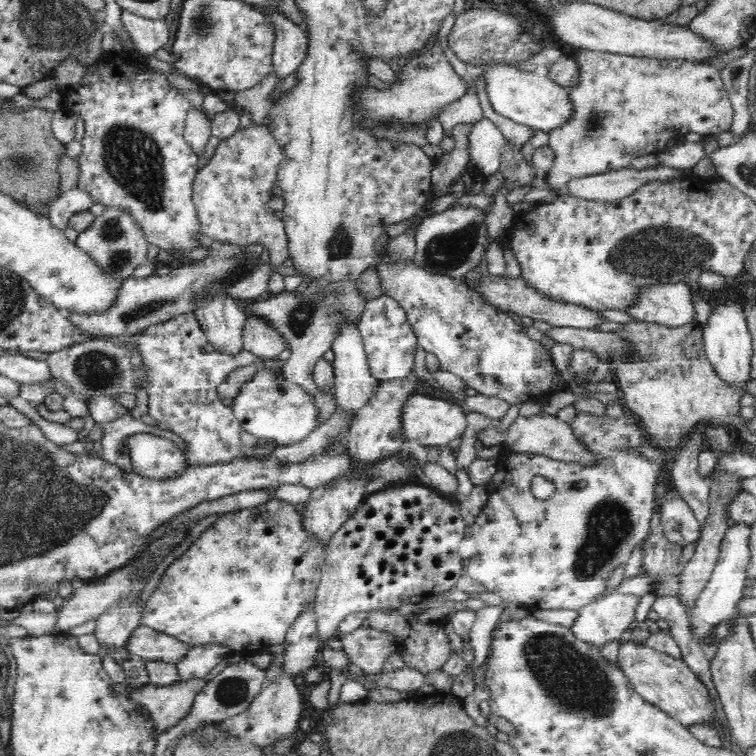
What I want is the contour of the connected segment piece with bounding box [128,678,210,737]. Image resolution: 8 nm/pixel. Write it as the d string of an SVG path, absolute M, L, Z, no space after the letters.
M192 679L171 686L153 687L151 683L138 688L128 688L130 700L134 704L146 707L154 721L155 734L160 734L176 726L192 709L196 696L204 690L210 681Z

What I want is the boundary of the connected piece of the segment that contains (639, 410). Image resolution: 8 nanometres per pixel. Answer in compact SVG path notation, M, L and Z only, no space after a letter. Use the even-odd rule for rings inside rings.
M646 321L631 322L625 324L627 330L621 336L632 343L633 357L631 361L614 360L614 381L650 444L667 453L676 451L690 428L700 420L747 429L744 427L747 419L739 415L740 393L718 379L706 358L702 326L695 322L668 328Z

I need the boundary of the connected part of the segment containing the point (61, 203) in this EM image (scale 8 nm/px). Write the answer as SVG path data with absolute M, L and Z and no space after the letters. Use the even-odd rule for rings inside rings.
M77 186L64 192L62 196L58 197L58 200L52 202L47 210L47 216L54 227L64 231L72 216L90 210L94 204L96 203L94 203L92 194Z

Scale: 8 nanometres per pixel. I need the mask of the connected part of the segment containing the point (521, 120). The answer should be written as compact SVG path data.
M494 63L475 71L485 76L487 95L494 110L518 124L534 129L534 132L550 132L573 119L574 105L570 88L556 84L542 70L526 72L516 69L515 65Z

